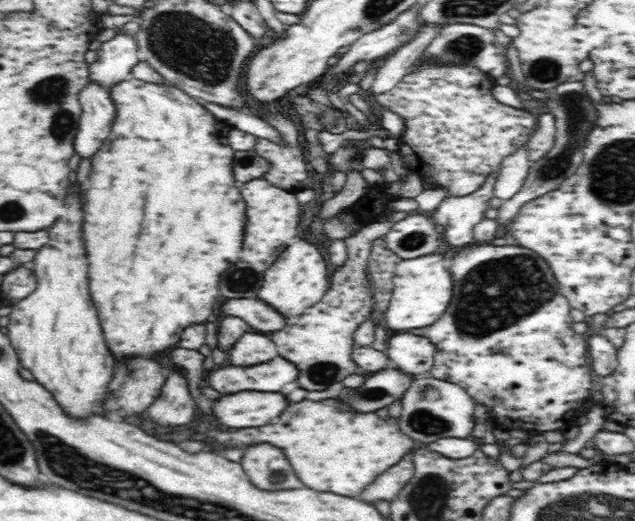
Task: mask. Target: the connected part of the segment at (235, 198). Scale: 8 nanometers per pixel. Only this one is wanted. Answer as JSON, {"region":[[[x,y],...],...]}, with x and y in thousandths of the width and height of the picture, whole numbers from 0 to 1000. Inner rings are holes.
{"region":[[[214,148],[200,150],[181,159],[175,169],[176,198],[183,198],[183,236],[176,236],[176,259],[170,271],[145,305],[145,332],[135,363],[135,390],[132,390],[132,466],[139,482],[139,501],[142,501],[142,555],[145,555],[145,574],[151,589],[157,593],[157,616],[164,628],[167,658],[180,662],[173,674],[183,685],[195,681],[243,681],[239,674],[265,666],[280,658],[283,639],[306,620],[321,620],[331,612],[337,601],[337,589],[343,585],[346,570],[346,532],[356,520],[356,512],[369,509],[378,493],[378,478],[384,466],[384,378],[378,374],[378,363],[372,359],[369,347],[369,290],[359,278],[359,267],[337,267],[337,263],[356,263],[362,250],[356,248],[356,234],[340,228],[340,221],[324,209],[324,203],[312,188],[302,190],[299,182],[290,182],[290,173],[274,167],[266,157],[236,157],[217,152]],[[202,443],[220,443],[224,451],[192,451]]]}

